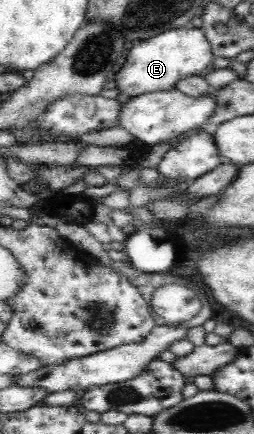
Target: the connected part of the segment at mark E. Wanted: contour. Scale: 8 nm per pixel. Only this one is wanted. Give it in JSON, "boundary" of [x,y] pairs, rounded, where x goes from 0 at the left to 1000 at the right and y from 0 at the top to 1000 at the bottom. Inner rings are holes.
{"boundary":[[[736,55],[724,62],[669,62],[602,81],[598,88],[528,97],[508,115],[500,141],[457,168],[465,212],[504,221],[685,205],[709,180],[748,173],[799,173],[811,152],[843,141],[831,99],[799,67]]]}

